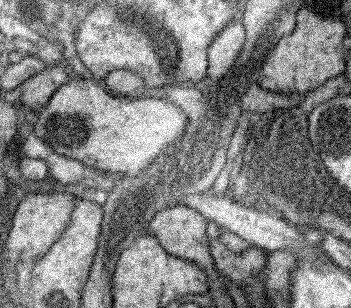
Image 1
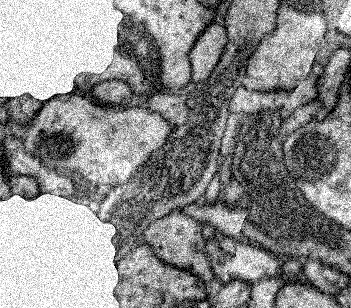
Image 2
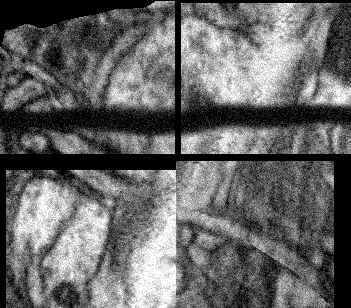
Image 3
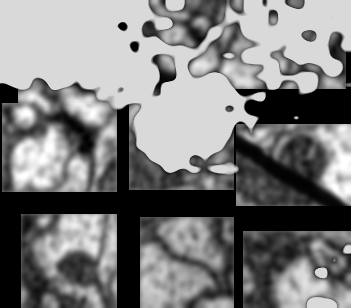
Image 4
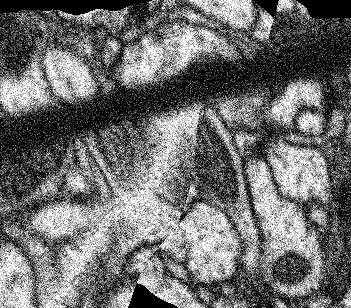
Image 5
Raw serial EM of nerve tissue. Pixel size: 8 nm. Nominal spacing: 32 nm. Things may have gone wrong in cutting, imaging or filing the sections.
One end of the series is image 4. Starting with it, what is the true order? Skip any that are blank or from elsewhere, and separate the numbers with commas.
4, 5, 2, 1, 3

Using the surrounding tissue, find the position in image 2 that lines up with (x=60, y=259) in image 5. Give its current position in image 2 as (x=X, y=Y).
(x=246, y=294)

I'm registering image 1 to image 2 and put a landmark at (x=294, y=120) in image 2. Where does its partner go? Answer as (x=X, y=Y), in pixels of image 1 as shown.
(x=321, y=92)

